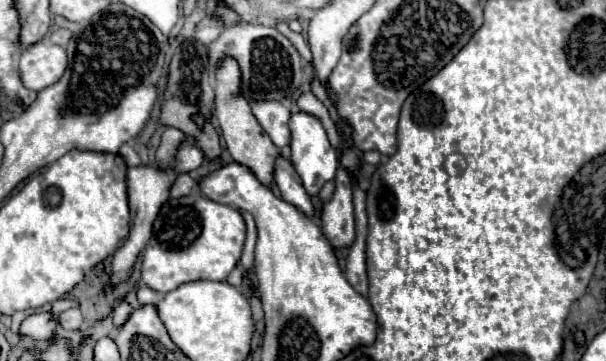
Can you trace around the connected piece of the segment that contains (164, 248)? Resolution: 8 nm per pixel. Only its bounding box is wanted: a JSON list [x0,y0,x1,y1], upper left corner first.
[142,193,246,293]

